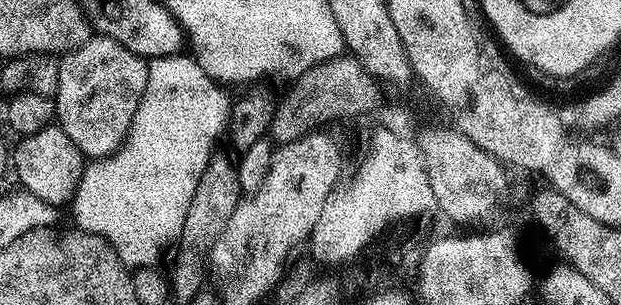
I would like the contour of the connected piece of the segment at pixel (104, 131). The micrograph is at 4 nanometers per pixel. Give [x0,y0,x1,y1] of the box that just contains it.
[53,34,148,161]

